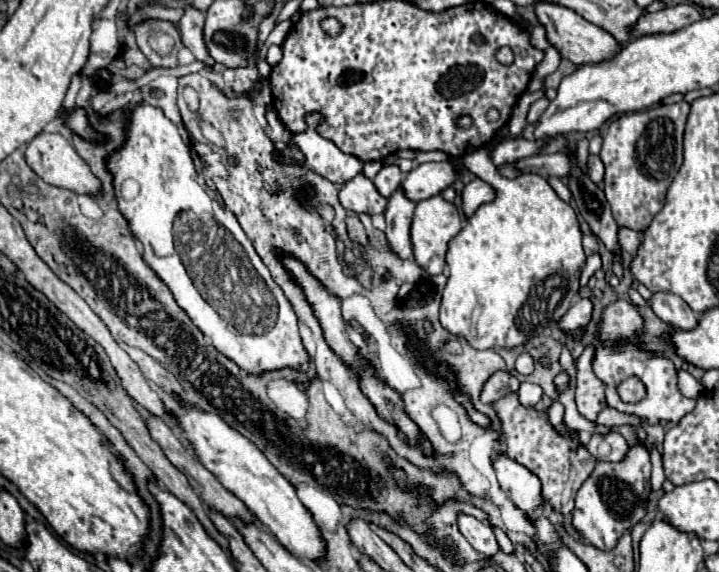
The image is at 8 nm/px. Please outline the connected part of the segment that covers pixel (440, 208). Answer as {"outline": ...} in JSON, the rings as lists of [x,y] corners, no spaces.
{"outline":[[[441,195],[419,201],[415,207],[413,223],[411,223],[411,243],[413,243],[413,255],[415,255],[417,265],[425,269],[429,275],[439,275],[445,267],[447,245],[459,233],[459,229],[461,229],[461,219],[453,203],[445,201]]]}

